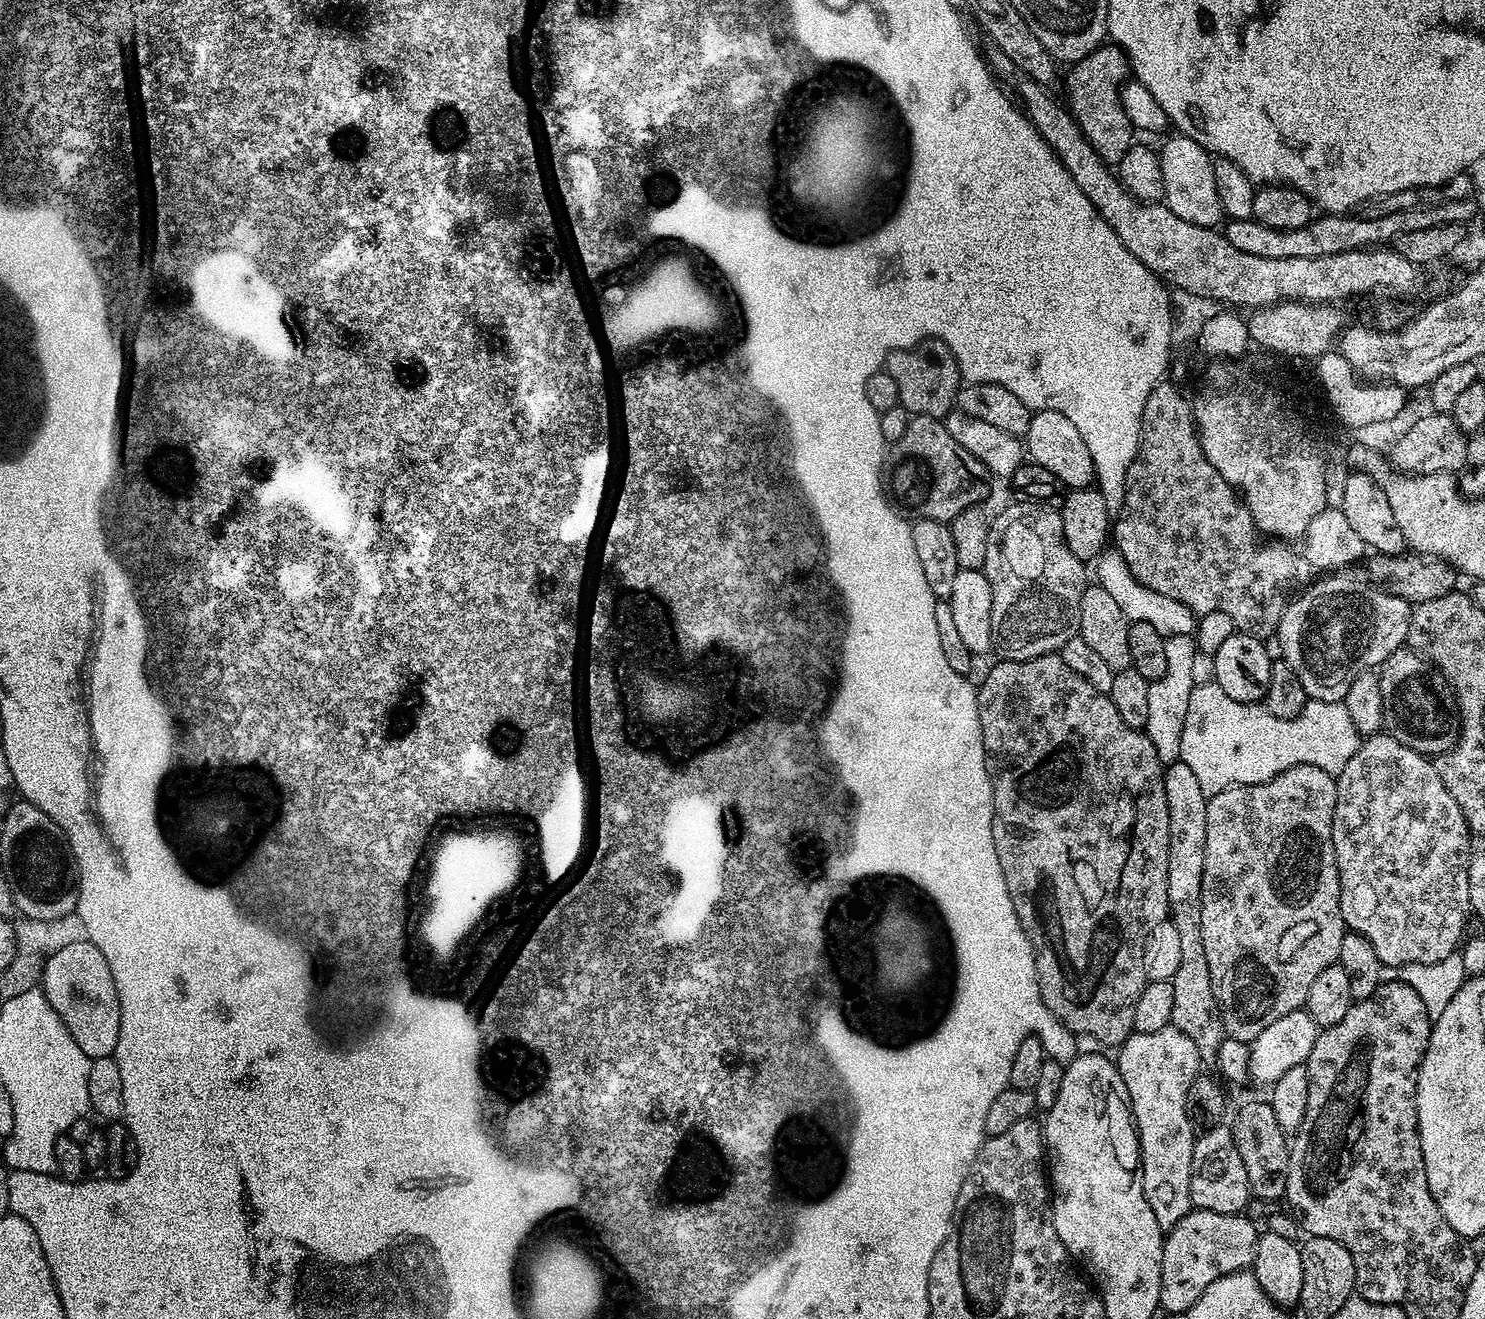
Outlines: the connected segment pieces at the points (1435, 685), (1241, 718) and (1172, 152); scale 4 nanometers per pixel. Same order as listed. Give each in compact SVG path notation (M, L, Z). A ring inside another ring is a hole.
M1405 646L1384 660L1378 675L1387 735L1429 758L1439 757L1456 745L1460 738L1460 710L1448 681L1431 660Z
M1213 682L1195 685L1190 694L1179 759L1194 770L1199 785L1209 797L1235 784L1266 782L1277 776L1279 772L1285 772L1299 764L1318 766L1327 772L1339 774L1346 766L1346 762L1350 762L1350 758L1354 758L1354 754L1360 749L1361 739L1360 731L1354 726L1343 702L1327 704L1309 700L1308 705L1298 716L1293 720L1287 720L1274 718L1274 714L1270 714L1268 709L1260 704L1234 702L1230 694L1226 694Z
M1172 134L1164 145L1159 145L1158 151L1164 182L1163 203L1174 210L1178 218L1186 218L1186 222L1194 222L1203 228L1216 228L1226 215L1215 186L1213 157L1201 144L1194 142L1194 138L1179 134Z

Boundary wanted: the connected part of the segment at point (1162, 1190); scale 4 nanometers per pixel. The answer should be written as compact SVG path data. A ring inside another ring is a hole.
M1173 1026L1163 1028L1162 1030L1154 1030L1154 1034L1133 1031L1132 1035L1129 1036L1123 1044L1119 1045L1118 1052L1120 1052L1120 1057L1115 1057L1114 1063L1122 1074L1122 1082L1126 1082L1128 1102L1132 1109L1132 1118L1136 1126L1136 1134L1140 1138L1140 1177L1142 1178L1142 1190L1146 1194L1146 1202L1150 1202L1150 1210L1154 1210L1154 1218L1158 1218L1158 1226L1167 1230L1178 1226L1178 1222L1182 1222L1182 1218L1186 1218L1186 1214L1193 1211L1192 1199L1190 1198L1190 1162L1194 1154L1196 1136L1194 1135L1193 1122L1187 1104L1187 1091L1190 1088L1190 1084L1194 1082L1197 1073L1199 1073L1202 1068L1199 1052L1194 1046L1194 1042L1192 1042L1186 1034L1178 1031L1178 1029Z

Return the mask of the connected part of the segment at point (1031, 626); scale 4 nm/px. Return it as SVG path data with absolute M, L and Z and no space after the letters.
M1040 502L1019 503L1002 509L991 521L990 542L986 542L986 562L982 569L992 591L992 646L1002 660L1029 660L1059 653L1060 647L1080 631L1080 607L1086 587L1085 561L1079 560L1070 546L1066 546L1059 511Z

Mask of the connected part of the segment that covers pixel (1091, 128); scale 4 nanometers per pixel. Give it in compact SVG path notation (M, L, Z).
M1105 42L1090 54L1071 65L1064 88L1068 91L1066 107L1078 122L1082 134L1094 146L1094 150L1109 166L1119 165L1120 159L1134 143L1134 127L1123 108L1120 90L1130 76L1128 56L1117 44Z

